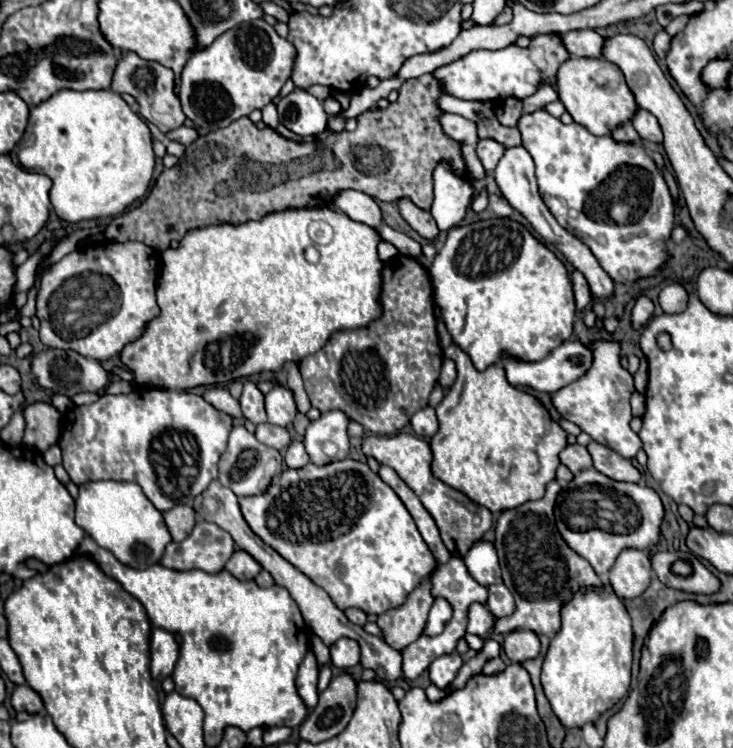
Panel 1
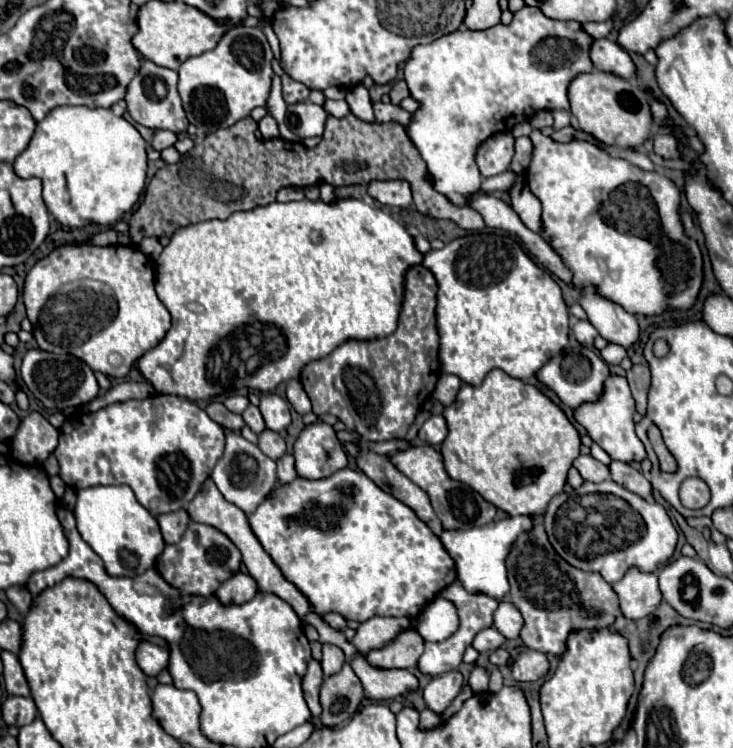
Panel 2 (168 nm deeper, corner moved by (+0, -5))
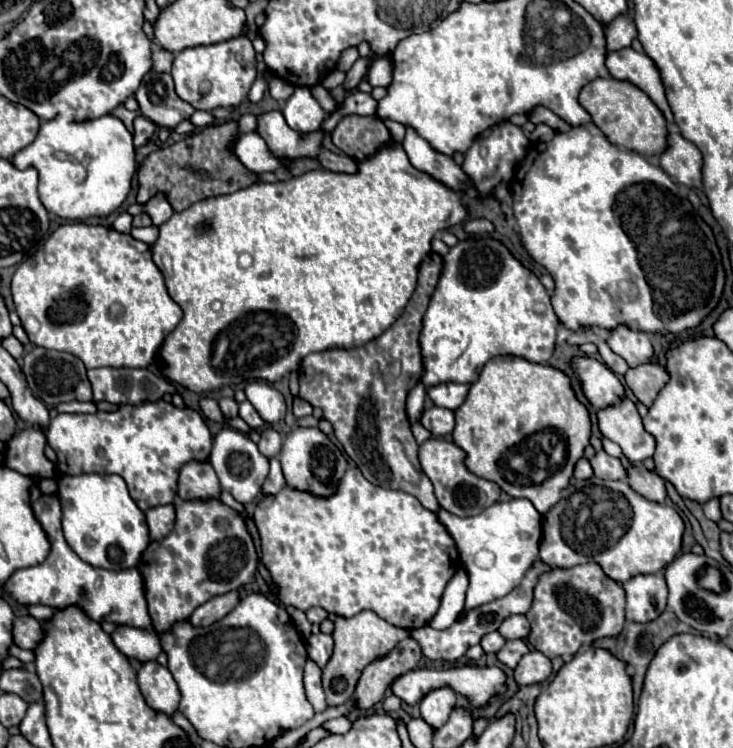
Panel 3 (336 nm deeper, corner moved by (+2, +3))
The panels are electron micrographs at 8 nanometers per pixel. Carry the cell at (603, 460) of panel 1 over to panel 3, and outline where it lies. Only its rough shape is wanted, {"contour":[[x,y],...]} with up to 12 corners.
{"contour":[[644,466],[628,470],[628,484],[652,502],[666,498],[664,480]]}

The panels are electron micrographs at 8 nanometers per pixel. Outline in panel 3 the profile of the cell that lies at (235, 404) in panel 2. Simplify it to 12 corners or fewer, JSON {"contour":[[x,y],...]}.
{"contour":[[234,398],[218,400],[224,418],[238,416]]}

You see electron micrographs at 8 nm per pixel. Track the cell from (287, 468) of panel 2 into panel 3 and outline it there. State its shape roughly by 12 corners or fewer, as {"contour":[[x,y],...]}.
{"contour":[[276,458],[270,460],[270,474],[262,486],[264,494],[284,488],[286,480]]}

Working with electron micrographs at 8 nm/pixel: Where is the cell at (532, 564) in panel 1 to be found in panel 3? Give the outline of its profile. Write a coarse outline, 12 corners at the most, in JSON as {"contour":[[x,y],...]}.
{"contour":[[600,564],[540,576],[528,642],[548,658],[614,638],[622,584]]}

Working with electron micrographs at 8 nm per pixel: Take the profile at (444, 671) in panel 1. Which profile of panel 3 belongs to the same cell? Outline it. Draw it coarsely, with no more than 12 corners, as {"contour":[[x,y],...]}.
{"contour":[[438,688],[420,702],[420,718],[434,730],[454,710],[456,694]]}

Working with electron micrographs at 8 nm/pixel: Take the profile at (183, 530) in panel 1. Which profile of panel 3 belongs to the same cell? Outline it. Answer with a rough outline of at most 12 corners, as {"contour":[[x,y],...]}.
{"contour":[[174,506],[146,510],[150,540],[174,528]]}

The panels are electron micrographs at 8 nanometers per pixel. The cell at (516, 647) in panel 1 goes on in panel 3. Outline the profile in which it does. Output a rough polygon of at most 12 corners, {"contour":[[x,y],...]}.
{"contour":[[538,650],[528,652],[514,670],[520,686],[540,684],[552,662]]}

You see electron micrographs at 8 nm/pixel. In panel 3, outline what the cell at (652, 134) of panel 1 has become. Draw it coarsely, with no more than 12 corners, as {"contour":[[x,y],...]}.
{"contour":[[680,134],[668,136],[660,166],[676,182],[702,188],[702,154]]}

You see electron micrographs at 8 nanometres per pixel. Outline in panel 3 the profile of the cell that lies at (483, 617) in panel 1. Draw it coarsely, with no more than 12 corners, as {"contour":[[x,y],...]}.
{"contour":[[490,632],[482,638],[484,652],[498,652],[506,644],[500,632]]}

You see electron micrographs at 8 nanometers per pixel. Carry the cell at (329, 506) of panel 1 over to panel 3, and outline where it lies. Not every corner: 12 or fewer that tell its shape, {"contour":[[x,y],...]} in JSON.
{"contour":[[348,468],[254,510],[284,606],[406,630],[458,550],[434,512]]}

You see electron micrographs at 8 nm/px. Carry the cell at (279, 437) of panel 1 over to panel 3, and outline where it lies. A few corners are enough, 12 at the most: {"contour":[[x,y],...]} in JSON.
{"contour":[[264,430],[258,450],[266,458],[276,458],[282,438],[276,430]]}

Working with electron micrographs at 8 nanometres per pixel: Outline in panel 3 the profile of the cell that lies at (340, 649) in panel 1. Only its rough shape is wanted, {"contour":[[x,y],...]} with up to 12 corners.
{"contour":[[330,634],[306,640],[308,658],[326,666],[334,640]]}

